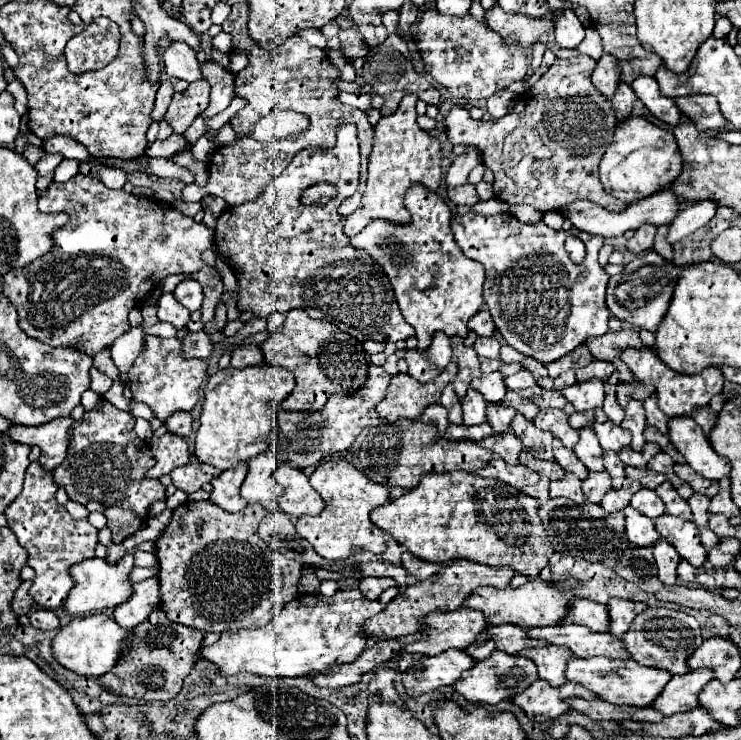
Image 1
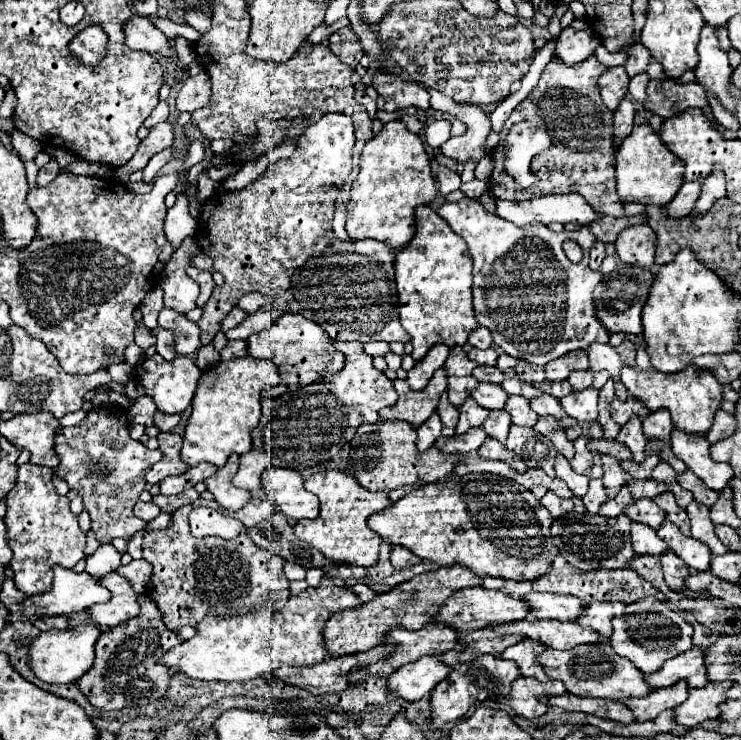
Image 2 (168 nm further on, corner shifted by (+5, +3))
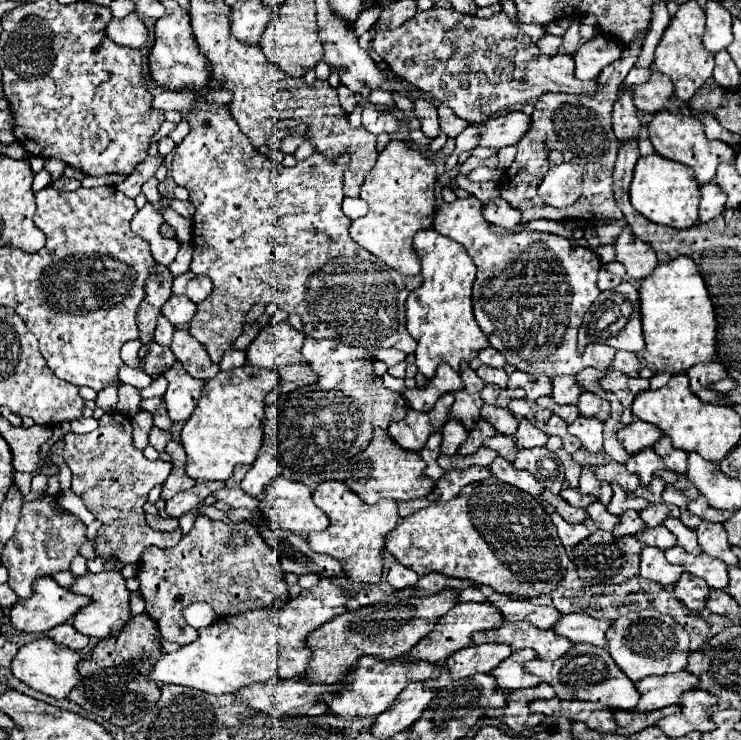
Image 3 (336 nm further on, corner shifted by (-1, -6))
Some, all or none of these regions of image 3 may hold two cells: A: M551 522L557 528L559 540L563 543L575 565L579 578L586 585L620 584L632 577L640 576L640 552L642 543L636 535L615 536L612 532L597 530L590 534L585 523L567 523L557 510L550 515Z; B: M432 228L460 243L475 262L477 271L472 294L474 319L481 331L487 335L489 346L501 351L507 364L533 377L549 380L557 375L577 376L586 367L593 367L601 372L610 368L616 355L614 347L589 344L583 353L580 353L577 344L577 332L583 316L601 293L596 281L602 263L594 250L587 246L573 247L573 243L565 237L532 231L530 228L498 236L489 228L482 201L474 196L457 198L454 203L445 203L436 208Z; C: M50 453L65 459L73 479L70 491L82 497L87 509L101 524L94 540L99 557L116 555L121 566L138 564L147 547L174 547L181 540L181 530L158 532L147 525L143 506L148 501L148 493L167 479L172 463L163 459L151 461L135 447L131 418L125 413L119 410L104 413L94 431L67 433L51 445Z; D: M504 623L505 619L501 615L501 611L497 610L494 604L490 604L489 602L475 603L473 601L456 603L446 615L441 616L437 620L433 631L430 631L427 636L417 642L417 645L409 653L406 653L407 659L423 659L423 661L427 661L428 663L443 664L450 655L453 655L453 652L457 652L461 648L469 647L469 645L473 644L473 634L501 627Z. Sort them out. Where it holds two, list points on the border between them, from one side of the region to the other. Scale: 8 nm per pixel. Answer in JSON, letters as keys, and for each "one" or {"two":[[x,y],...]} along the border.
{"A":{"two":[[589,533],[571,549],[571,558]]},"B":"one","C":"one","D":"one"}

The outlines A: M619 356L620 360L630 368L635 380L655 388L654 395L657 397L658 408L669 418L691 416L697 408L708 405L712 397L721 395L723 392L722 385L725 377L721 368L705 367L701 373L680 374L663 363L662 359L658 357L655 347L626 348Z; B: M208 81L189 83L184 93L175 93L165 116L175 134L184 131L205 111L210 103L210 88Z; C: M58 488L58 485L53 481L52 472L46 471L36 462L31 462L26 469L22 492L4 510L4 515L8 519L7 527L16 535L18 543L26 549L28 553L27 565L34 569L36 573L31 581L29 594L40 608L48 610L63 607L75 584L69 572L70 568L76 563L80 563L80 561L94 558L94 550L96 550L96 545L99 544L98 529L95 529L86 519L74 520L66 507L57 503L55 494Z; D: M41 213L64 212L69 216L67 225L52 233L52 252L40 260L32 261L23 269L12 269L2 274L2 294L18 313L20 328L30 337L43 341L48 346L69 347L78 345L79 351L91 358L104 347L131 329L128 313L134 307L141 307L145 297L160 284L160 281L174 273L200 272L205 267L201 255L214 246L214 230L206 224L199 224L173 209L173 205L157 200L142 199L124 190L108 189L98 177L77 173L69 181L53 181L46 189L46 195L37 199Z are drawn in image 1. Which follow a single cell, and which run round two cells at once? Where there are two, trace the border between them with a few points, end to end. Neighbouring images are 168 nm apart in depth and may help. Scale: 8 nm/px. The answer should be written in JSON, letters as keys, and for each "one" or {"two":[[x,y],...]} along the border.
{"A":"one","B":"one","C":"one","D":"one"}

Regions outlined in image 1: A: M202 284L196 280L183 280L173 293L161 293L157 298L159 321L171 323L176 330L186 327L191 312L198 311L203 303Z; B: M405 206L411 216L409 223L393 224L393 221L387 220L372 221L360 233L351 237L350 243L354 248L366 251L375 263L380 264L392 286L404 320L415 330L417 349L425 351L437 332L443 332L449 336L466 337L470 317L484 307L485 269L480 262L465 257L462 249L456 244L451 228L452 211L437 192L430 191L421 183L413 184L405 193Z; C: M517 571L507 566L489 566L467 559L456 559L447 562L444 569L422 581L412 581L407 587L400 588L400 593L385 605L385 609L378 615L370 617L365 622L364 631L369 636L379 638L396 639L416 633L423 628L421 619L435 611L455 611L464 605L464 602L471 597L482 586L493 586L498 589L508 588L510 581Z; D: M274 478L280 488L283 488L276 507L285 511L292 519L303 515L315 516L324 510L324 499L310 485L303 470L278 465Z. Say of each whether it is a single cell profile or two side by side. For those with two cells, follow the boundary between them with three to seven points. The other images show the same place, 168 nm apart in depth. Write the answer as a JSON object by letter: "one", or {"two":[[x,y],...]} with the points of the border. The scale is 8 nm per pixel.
{"A":{"two":[[173,292],[173,295],[190,312]]},"B":"one","C":"one","D":"one"}

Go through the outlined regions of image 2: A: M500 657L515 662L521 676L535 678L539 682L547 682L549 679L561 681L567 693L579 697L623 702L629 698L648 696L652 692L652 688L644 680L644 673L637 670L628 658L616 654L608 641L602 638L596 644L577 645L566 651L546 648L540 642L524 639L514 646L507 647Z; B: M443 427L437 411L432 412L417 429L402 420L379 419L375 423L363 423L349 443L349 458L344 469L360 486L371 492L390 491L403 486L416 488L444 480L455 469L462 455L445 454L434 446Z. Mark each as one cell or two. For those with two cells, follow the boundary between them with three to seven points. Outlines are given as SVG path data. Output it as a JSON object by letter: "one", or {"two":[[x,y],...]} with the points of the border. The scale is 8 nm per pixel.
{"A":{"two":[[546,648],[536,657],[535,661],[549,678]]},"B":{"two":[[417,429],[416,447],[422,452],[433,445]]}}

